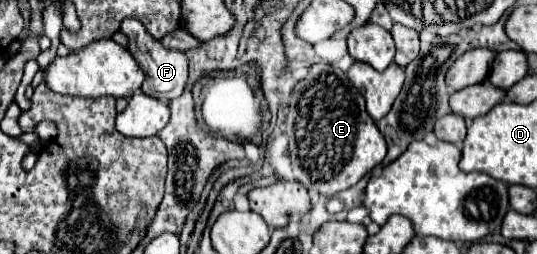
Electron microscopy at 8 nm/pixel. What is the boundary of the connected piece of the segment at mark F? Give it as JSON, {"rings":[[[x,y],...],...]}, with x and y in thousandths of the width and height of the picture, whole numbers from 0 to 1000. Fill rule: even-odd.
{"rings":[[[231,75],[223,122],[231,138],[238,138],[238,154],[242,154],[238,193],[250,217],[250,232],[257,240],[257,256],[264,264],[264,280],[272,287],[272,319],[264,335],[264,358],[272,374],[302,390],[302,398],[331,390],[350,327],[350,224],[346,224],[346,209],[309,193],[298,161],[291,161],[283,138],[276,138],[272,106],[253,75]]]}

